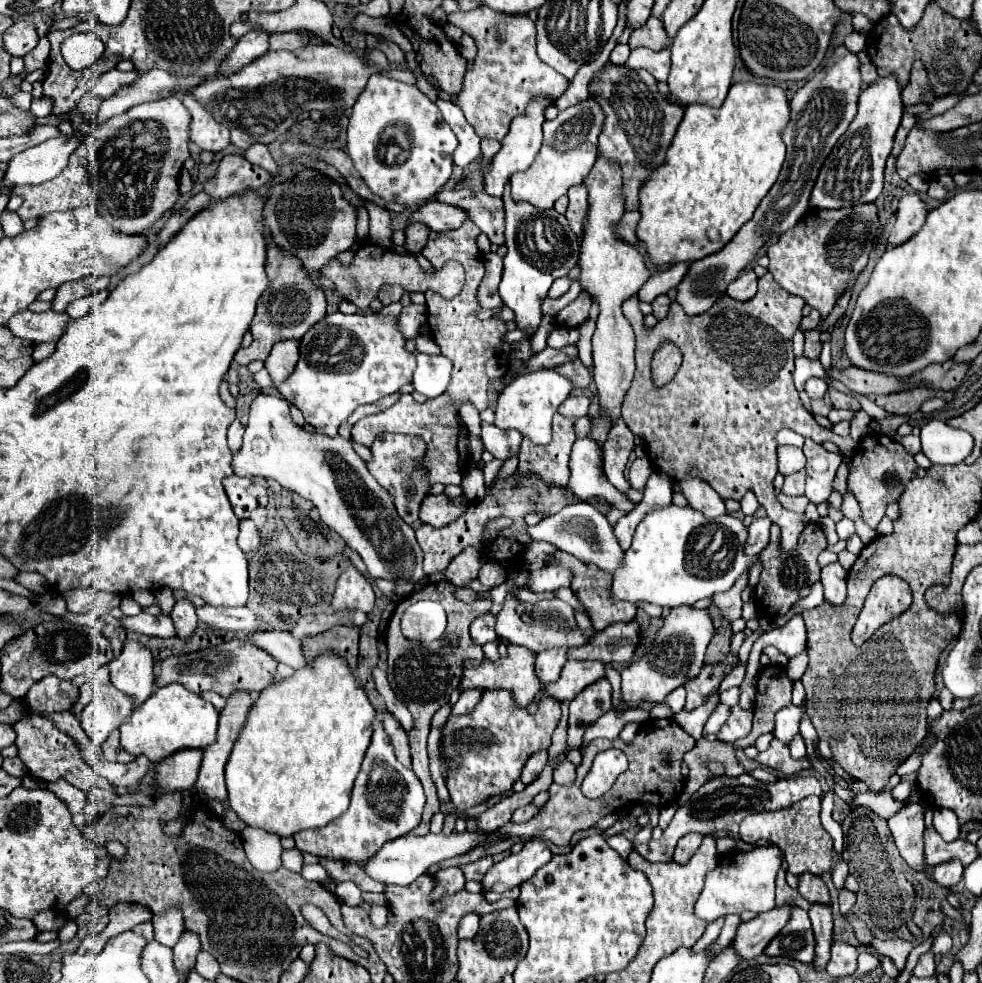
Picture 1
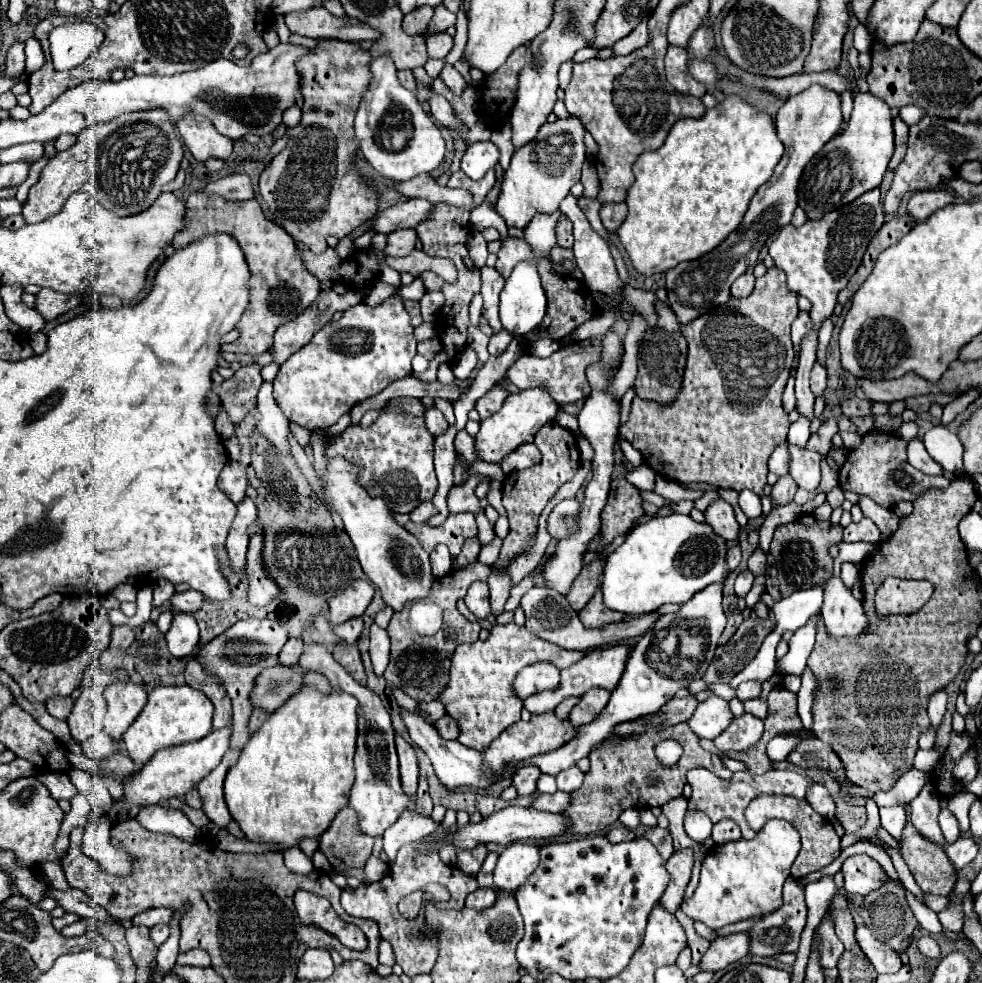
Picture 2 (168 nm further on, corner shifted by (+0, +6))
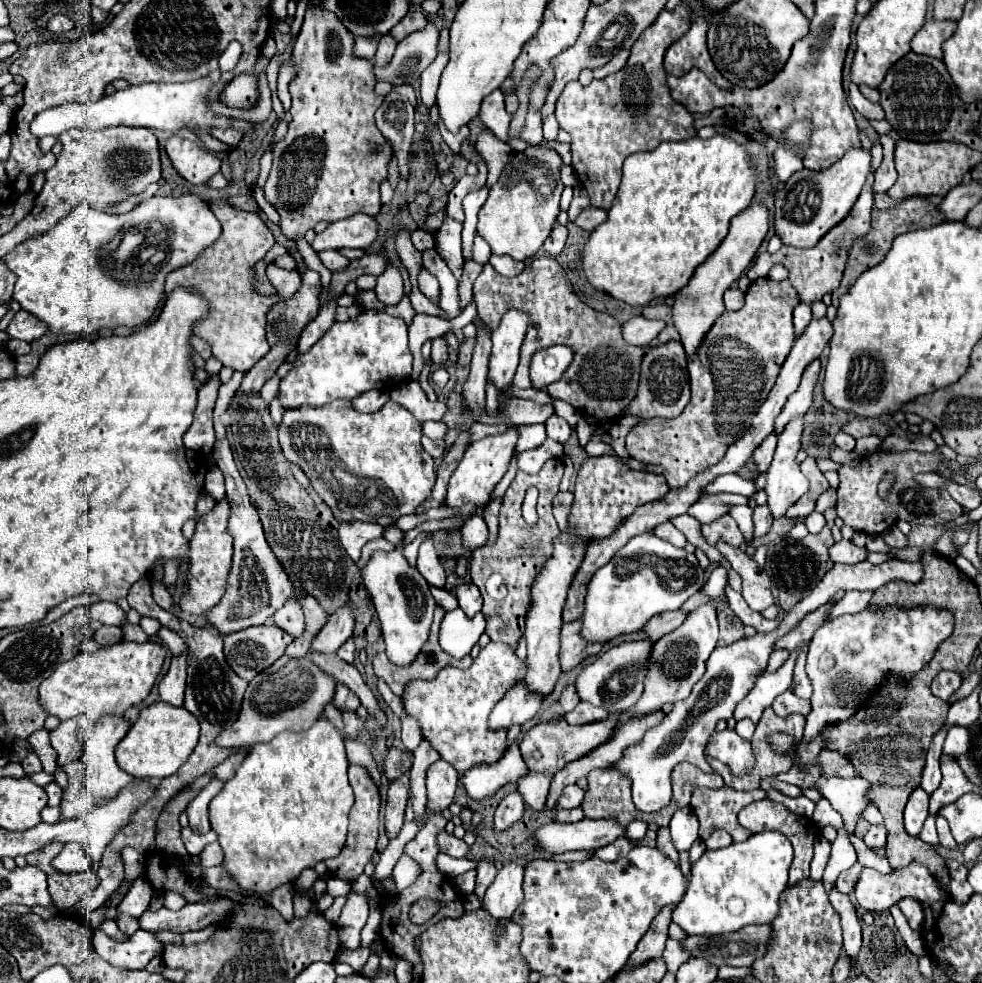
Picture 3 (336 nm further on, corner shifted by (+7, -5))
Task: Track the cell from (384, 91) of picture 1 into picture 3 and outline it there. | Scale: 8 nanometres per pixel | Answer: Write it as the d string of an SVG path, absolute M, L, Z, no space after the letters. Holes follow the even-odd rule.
M389 35L381 37L381 41L379 41L379 45L377 45L375 67L385 67L385 65L391 61L391 57L393 57L395 47L397 47L397 43L393 41L393 37L389 37Z

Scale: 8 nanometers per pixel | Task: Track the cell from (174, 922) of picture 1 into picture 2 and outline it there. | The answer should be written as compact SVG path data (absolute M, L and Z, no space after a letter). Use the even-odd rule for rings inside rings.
M156 924L154 928L150 928L150 938L154 942L154 946L162 946L166 940L168 940L168 934L170 934L170 928L168 924Z

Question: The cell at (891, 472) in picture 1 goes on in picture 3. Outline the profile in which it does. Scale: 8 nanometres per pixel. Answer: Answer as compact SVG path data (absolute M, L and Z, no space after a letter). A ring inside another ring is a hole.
M875 451L861 459L859 467L841 467L839 469L839 489L837 489L837 515L855 531L879 535L891 529L897 519L905 519L911 525L937 525L939 521L951 521L961 515L961 505L947 493L939 489L925 489L915 483L913 475L923 471L935 471L935 459L919 451ZM887 475L895 475L895 483L889 489L889 495L883 499L877 493L879 481Z

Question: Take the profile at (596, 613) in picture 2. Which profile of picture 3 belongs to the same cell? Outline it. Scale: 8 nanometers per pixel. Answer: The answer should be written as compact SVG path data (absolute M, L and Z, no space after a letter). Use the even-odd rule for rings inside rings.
M581 619L565 623L561 629L561 651L559 651L561 669L569 671L577 667L587 657L597 655L603 649L603 645L605 643L585 643L585 639L581 639Z

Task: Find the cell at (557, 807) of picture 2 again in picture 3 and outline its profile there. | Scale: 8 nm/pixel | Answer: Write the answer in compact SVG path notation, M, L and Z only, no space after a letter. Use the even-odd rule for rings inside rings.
M577 807L577 809L557 809L555 813L555 821L561 821L561 823L575 823L575 821L581 821L585 815L583 811Z

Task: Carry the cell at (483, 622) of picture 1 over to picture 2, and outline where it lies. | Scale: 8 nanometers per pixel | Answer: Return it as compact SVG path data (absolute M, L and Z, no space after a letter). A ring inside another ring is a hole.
M474 582L468 588L468 594L464 598L466 606L470 608L472 614L478 618L486 618L490 614L490 604L488 604L488 584L486 582Z

